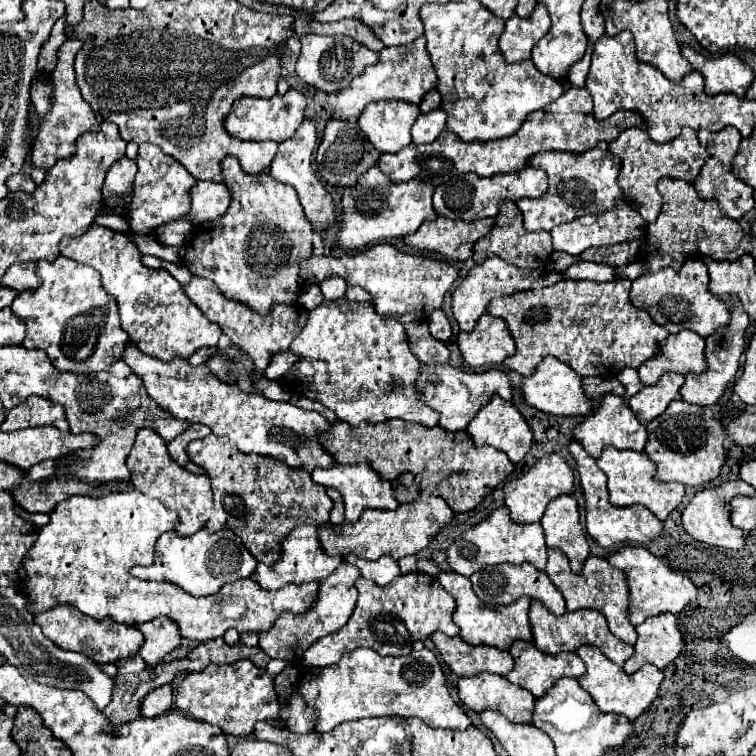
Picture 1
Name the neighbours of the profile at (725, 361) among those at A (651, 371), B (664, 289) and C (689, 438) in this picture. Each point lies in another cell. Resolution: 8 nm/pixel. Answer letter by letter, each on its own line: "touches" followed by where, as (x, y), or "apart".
A: touches (706, 362)
B: touches (723, 326)
C: touches (692, 404)

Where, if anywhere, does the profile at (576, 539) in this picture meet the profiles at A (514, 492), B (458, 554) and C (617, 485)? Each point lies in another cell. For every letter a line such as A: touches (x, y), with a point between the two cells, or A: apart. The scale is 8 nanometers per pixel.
A: touches (550, 501)
B: touches (544, 534)
C: apart

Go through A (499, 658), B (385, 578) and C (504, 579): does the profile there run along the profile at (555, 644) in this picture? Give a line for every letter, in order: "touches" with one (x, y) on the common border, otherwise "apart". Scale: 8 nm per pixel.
A: apart
B: apart
C: touches (548, 609)

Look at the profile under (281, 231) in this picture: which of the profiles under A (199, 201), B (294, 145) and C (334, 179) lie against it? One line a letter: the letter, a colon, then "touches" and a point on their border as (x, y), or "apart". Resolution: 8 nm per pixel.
A: touches (227, 208)
B: touches (297, 197)
C: apart

